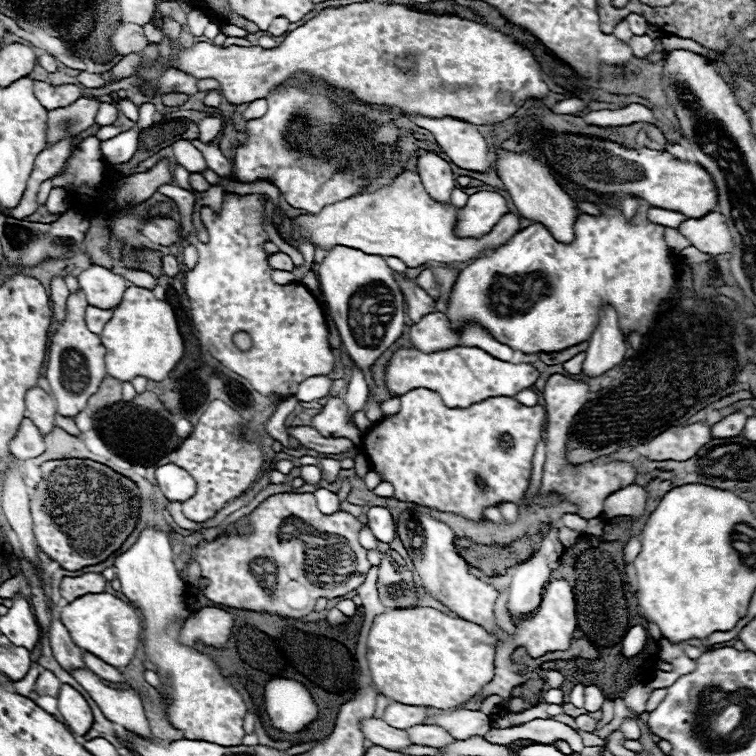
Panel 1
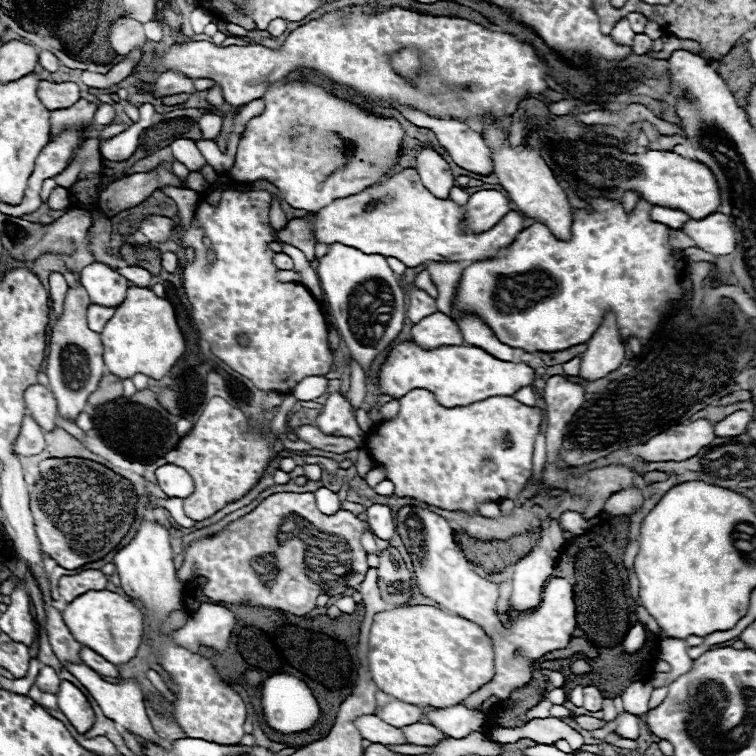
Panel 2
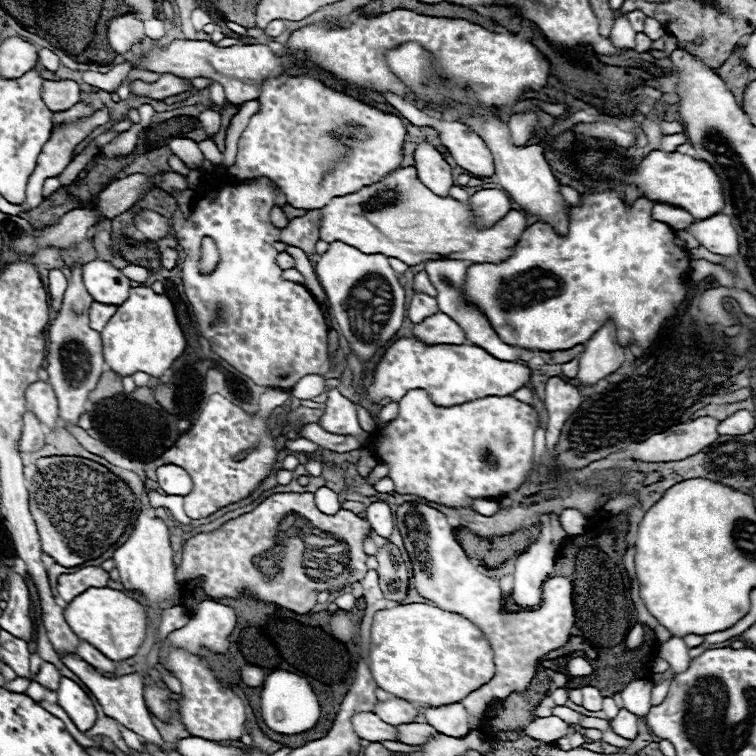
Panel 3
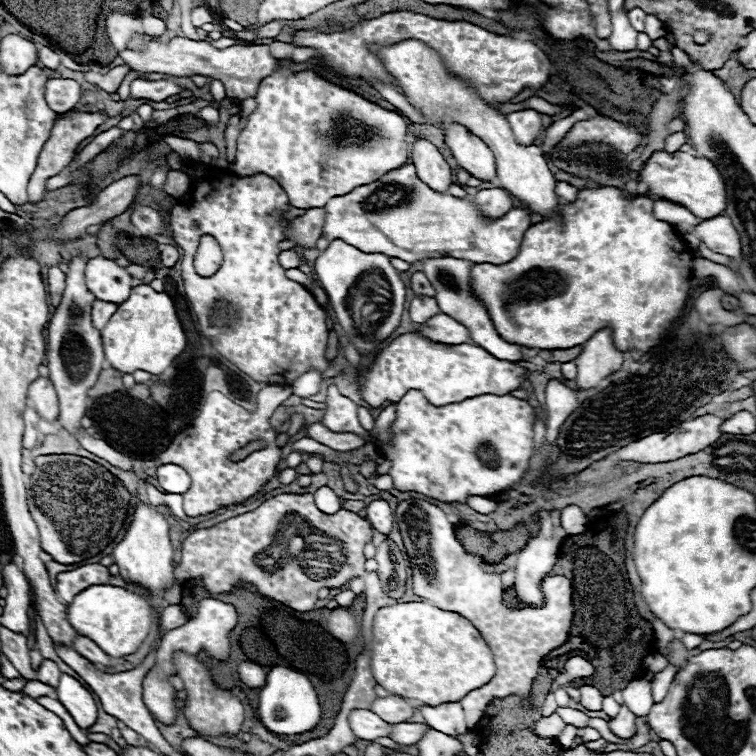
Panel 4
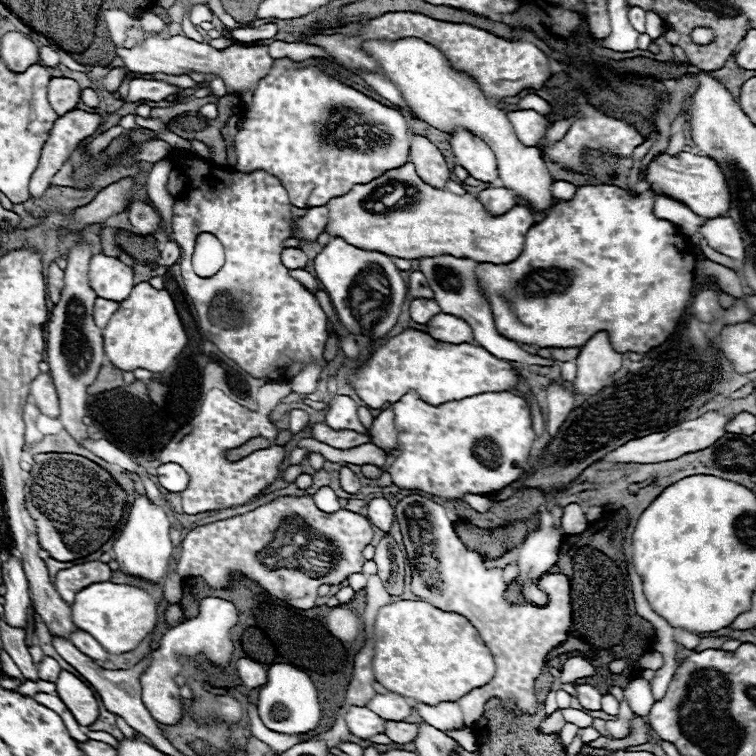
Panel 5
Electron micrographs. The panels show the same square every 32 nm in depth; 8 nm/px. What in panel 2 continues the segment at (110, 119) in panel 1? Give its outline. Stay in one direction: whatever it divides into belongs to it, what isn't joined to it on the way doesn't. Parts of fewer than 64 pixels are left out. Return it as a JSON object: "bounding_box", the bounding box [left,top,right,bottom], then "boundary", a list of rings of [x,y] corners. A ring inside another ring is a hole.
{"bounding_box":[92,104,114,126],"boundary":[[[102,104],[94,114],[92,126],[106,126],[106,124],[112,124],[112,120],[114,120],[114,108],[108,104]]]}

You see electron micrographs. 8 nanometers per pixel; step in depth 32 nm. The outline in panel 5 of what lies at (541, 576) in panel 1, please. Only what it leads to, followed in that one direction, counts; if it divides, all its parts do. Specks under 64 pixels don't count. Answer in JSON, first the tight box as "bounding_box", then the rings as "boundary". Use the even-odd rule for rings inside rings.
{"bounding_box":[518,526,560,604],"boundary":[[[538,526],[534,532],[530,532],[524,540],[524,544],[518,550],[518,582],[522,586],[522,594],[524,600],[532,602],[532,604],[546,604],[548,596],[546,592],[538,590],[536,580],[550,572],[550,568],[556,564],[558,560],[558,552],[560,552],[560,532],[556,528],[552,530],[544,530],[542,526]]]}

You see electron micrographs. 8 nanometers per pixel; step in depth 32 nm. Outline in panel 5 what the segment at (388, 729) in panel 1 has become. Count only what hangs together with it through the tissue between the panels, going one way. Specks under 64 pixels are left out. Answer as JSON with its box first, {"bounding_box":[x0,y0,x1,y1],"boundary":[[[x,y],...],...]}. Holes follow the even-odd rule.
{"bounding_box":[344,706,384,738],"boundary":[[[350,706],[344,714],[346,724],[350,728],[352,734],[360,736],[360,738],[368,738],[374,734],[382,734],[384,732],[384,722],[378,714],[374,714],[368,708],[358,708],[358,706]]]}

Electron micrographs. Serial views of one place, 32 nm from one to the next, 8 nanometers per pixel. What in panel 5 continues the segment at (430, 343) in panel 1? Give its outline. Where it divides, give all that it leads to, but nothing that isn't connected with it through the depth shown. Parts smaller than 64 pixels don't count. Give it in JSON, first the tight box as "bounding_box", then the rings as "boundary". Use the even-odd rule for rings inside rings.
{"bounding_box":[422,314,474,344],"boundary":[[[438,314],[434,320],[430,320],[426,326],[422,326],[424,332],[428,332],[432,338],[450,342],[450,344],[462,344],[462,342],[472,342],[474,334],[472,328],[458,316],[452,314]]]}

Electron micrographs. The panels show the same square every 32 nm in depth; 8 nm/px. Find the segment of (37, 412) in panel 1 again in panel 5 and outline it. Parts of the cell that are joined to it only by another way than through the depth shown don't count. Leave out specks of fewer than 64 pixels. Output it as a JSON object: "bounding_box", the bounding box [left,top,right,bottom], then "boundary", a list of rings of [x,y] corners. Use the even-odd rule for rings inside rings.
{"bounding_box":[30,372,58,418],"boundary":[[[50,372],[38,374],[38,378],[30,384],[30,396],[34,398],[42,414],[48,414],[54,418],[58,416],[58,392],[54,388]]]}

